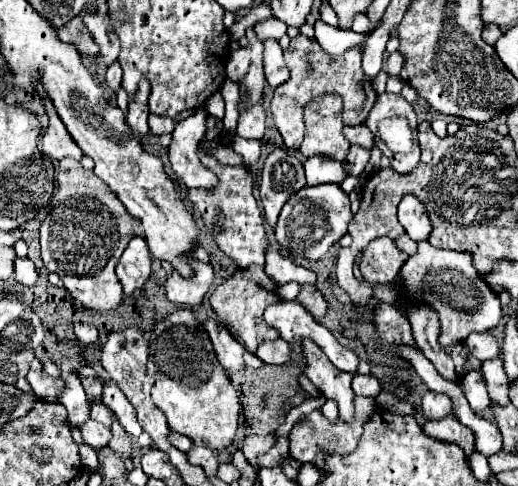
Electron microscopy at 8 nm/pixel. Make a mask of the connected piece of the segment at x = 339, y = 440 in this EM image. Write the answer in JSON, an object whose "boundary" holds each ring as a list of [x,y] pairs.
{"boundary":[[[356,396],[354,399],[355,415],[354,422],[351,426],[347,426],[343,420],[337,422],[329,422],[319,410],[313,410],[305,422],[293,426],[291,434],[289,434],[289,442],[291,442],[291,456],[299,462],[313,462],[313,464],[321,464],[323,454],[329,452],[337,452],[337,454],[347,454],[355,448],[355,444],[359,442],[359,436],[363,432],[363,424],[369,420],[369,416],[375,410],[375,399],[371,397]]]}

